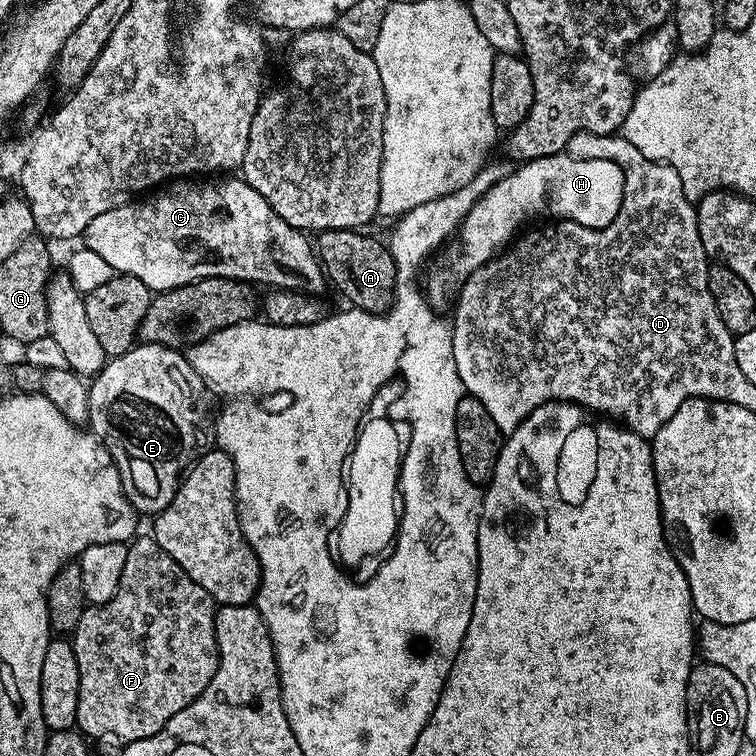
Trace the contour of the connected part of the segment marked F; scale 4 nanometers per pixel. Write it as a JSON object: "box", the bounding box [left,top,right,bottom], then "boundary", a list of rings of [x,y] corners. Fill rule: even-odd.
{"box":[70,534,220,745],"boundary":[[[140,534],[128,544],[126,567],[114,598],[105,604],[85,607],[78,626],[70,633],[78,664],[78,708],[75,727],[93,741],[118,738],[121,745],[133,744],[158,734],[214,678],[220,655],[216,641],[216,601],[158,546],[150,534]]]}

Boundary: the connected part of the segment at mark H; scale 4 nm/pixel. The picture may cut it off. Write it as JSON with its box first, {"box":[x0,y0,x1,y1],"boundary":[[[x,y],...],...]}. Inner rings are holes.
{"box":[428,154,624,310],"boundary":[[[561,154],[523,161],[508,177],[487,190],[466,214],[454,239],[443,249],[440,269],[428,280],[428,303],[437,310],[444,310],[447,304],[449,307],[454,290],[459,289],[462,278],[507,248],[525,227],[524,219],[548,216],[544,218],[551,218],[553,221],[572,220],[582,226],[605,228],[610,226],[610,222],[614,222],[614,218],[618,218],[623,197],[624,172],[609,160],[583,160]]]}

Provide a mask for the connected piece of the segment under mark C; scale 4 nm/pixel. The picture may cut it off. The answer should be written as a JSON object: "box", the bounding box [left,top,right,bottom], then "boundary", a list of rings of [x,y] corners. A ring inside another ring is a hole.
{"box":[82,178,326,294],"boundary":[[[232,178],[213,179],[216,181],[214,181],[213,184],[206,185],[205,188],[200,184],[196,184],[200,182],[172,182],[163,189],[165,192],[162,193],[161,196],[149,195],[147,198],[140,198],[135,202],[129,202],[122,206],[118,206],[114,210],[106,210],[106,214],[98,214],[98,218],[94,218],[94,222],[90,222],[90,226],[86,226],[86,230],[82,237],[83,247],[94,250],[94,254],[102,254],[102,259],[104,259],[105,262],[110,262],[113,273],[138,278],[138,282],[142,282],[147,288],[152,289],[153,293],[168,292],[171,288],[177,288],[178,286],[189,284],[195,280],[210,278],[211,276],[221,276],[222,278],[230,278],[231,280],[242,280],[253,286],[269,284],[267,287],[272,290],[320,294],[320,291],[324,288],[324,284],[326,288],[326,277],[317,253],[314,251],[313,241],[309,239],[301,229],[286,223],[281,216],[272,209],[270,202],[266,202],[266,198],[262,198],[262,194],[258,194],[258,190],[251,188],[243,178],[236,178],[236,180],[228,179]]]}

